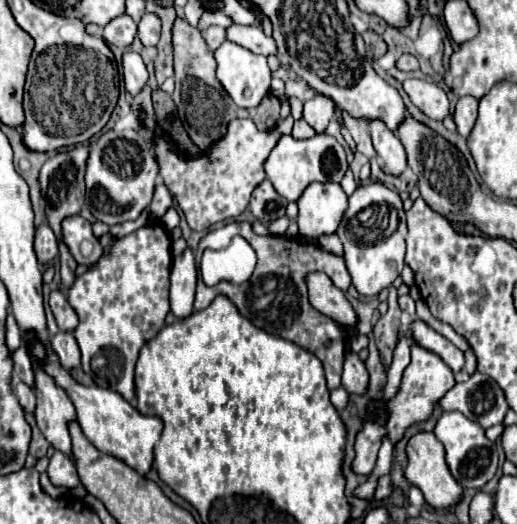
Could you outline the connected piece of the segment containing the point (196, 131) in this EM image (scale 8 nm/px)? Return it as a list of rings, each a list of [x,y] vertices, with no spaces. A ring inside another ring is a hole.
[[[177,18],[173,26],[173,52],[175,52],[175,92],[173,100],[179,110],[179,118],[191,136],[191,140],[199,146],[201,152],[207,152],[217,140],[221,140],[227,132],[227,124],[233,118],[251,118],[259,130],[273,130],[279,120],[279,100],[273,94],[267,94],[263,102],[251,110],[239,108],[231,96],[223,90],[221,82],[215,76],[217,64],[215,56],[203,40],[199,28],[191,26],[187,20]]]

